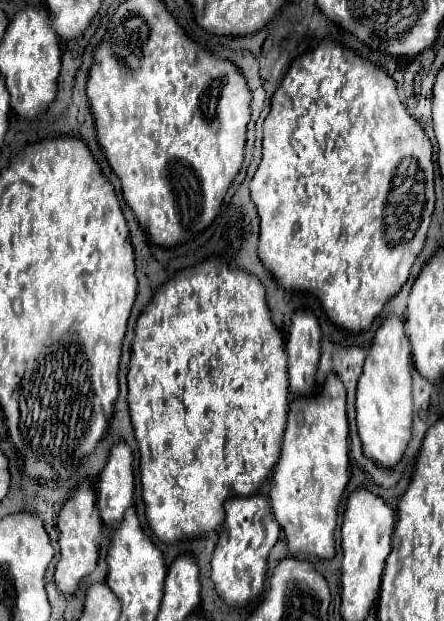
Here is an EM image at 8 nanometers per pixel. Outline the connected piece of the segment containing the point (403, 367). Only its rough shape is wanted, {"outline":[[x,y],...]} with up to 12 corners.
{"outline":[[390,314],[356,394],[364,454],[402,458],[412,426],[412,354]]}

